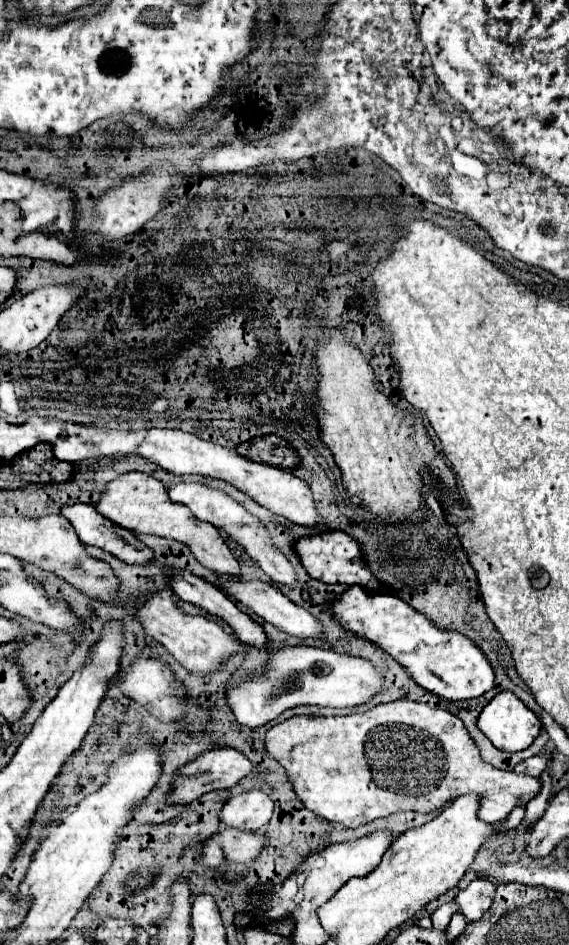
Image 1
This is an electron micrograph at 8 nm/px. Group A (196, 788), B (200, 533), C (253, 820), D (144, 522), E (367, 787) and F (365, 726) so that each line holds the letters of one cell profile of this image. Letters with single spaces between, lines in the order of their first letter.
A
B D
C
E F

